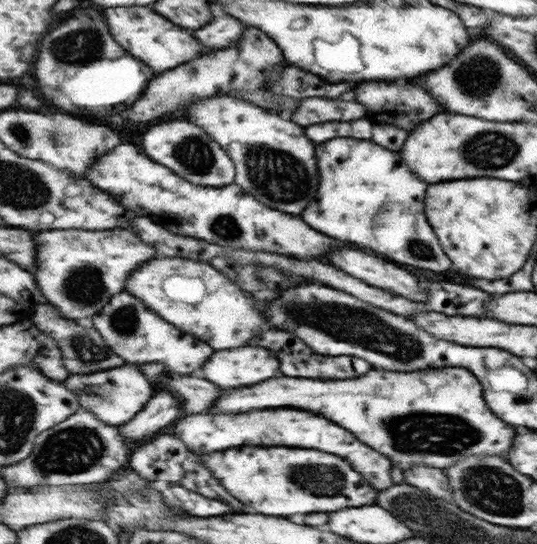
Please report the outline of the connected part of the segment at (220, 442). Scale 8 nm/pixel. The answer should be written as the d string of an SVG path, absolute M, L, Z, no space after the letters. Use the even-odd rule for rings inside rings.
M267 408L267 410L255 410L255 412L235 414L235 416L233 414L215 416L213 412L199 413L181 418L174 426L174 434L199 455L237 448L237 446L287 446L287 444L295 448L330 452L350 462L357 472L363 474L367 482L371 482L371 486L379 490L393 486L391 468L394 463L390 457L386 457L382 452L371 448L371 445L359 440L354 432L305 410Z

